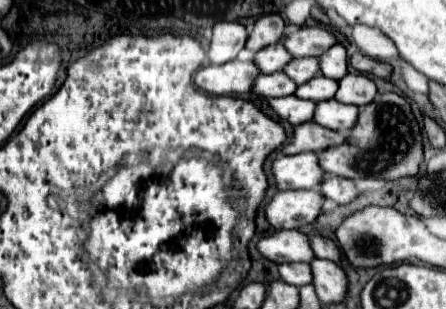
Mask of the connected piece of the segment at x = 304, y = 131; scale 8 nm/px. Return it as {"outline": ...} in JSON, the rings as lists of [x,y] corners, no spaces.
{"outline":[[[304,122],[294,126],[292,142],[282,146],[282,154],[300,154],[300,152],[322,152],[322,148],[328,148],[330,144],[340,144],[344,136],[340,136],[334,130],[322,128],[314,122]]]}

